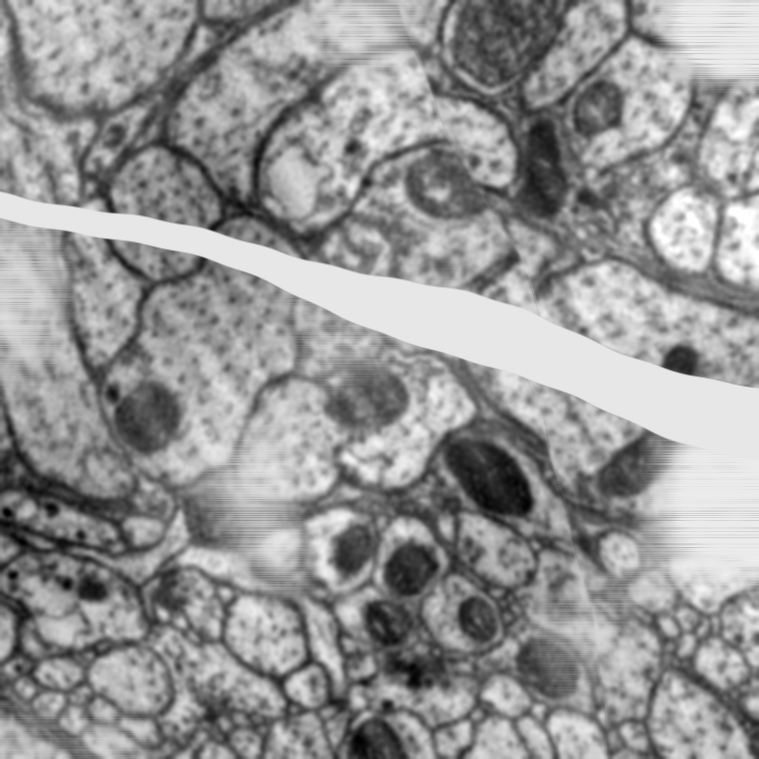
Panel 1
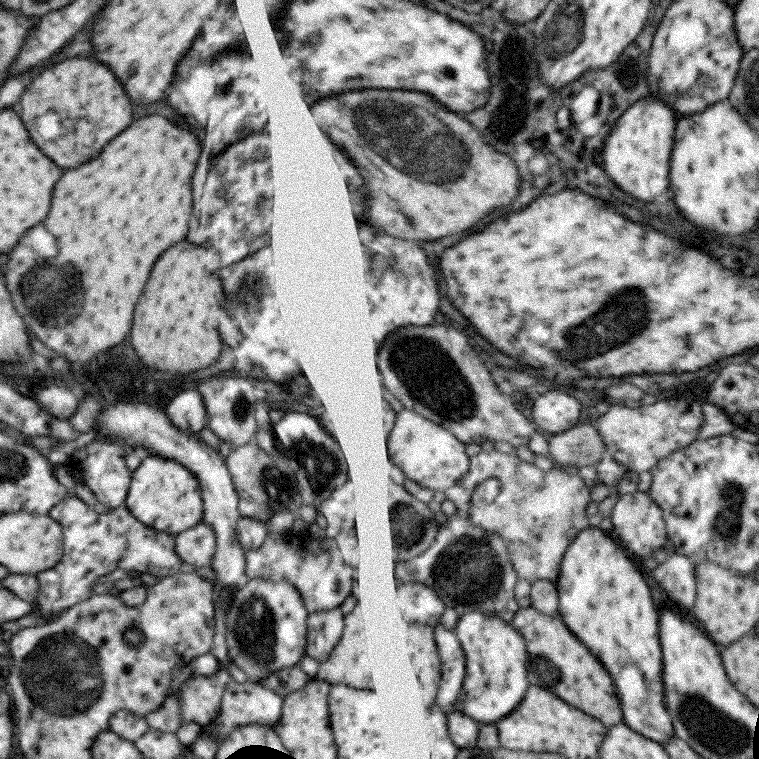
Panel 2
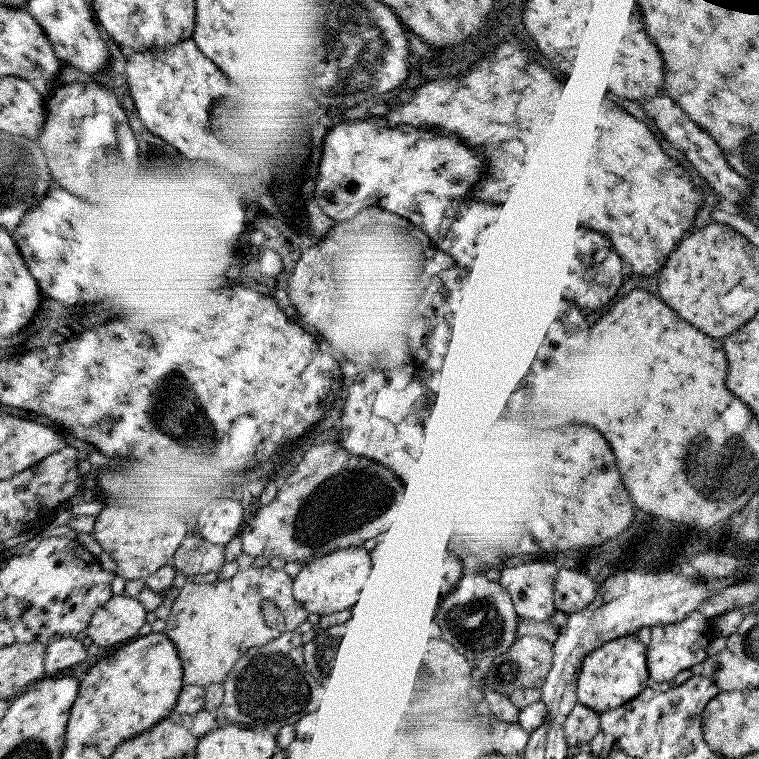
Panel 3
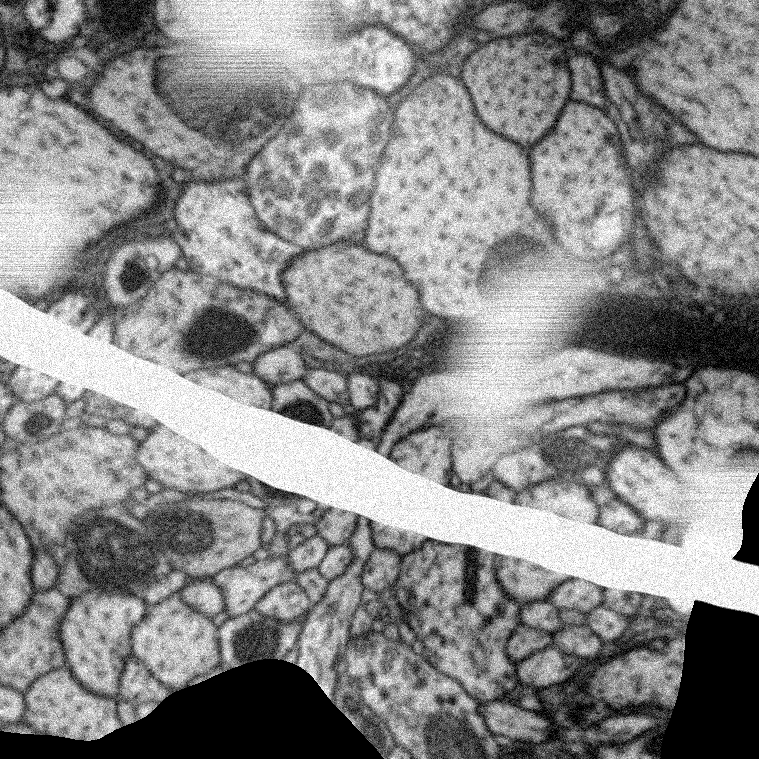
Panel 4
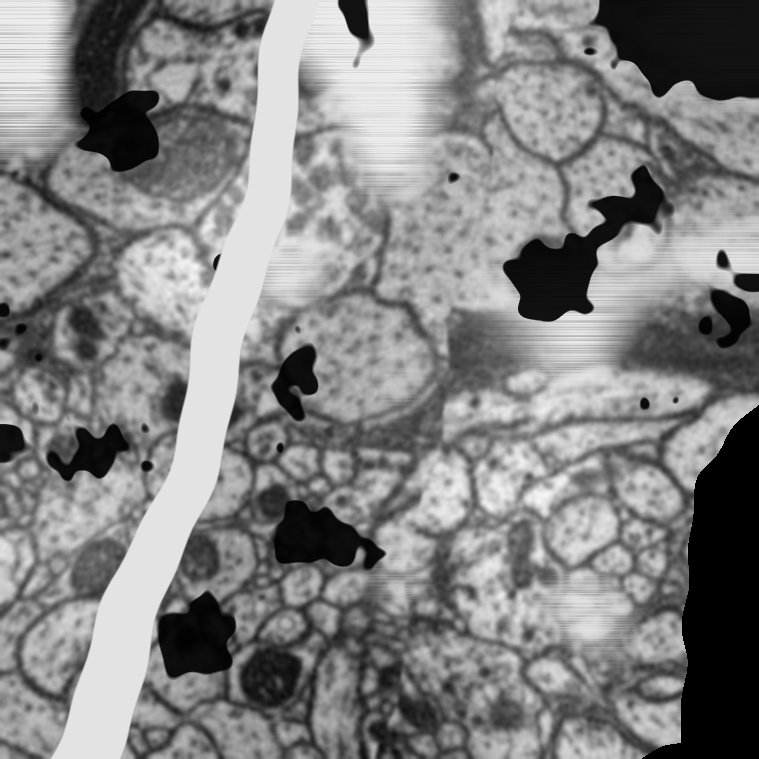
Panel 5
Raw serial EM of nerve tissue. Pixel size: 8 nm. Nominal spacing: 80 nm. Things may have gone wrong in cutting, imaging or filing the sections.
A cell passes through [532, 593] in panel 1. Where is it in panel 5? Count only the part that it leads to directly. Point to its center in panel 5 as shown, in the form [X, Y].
[68, 515]

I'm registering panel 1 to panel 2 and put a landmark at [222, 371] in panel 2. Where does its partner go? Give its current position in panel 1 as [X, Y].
[345, 500]

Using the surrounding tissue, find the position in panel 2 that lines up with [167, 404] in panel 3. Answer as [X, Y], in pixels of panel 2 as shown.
[646, 316]

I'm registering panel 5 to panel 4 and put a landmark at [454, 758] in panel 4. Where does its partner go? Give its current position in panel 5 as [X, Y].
[509, 724]

